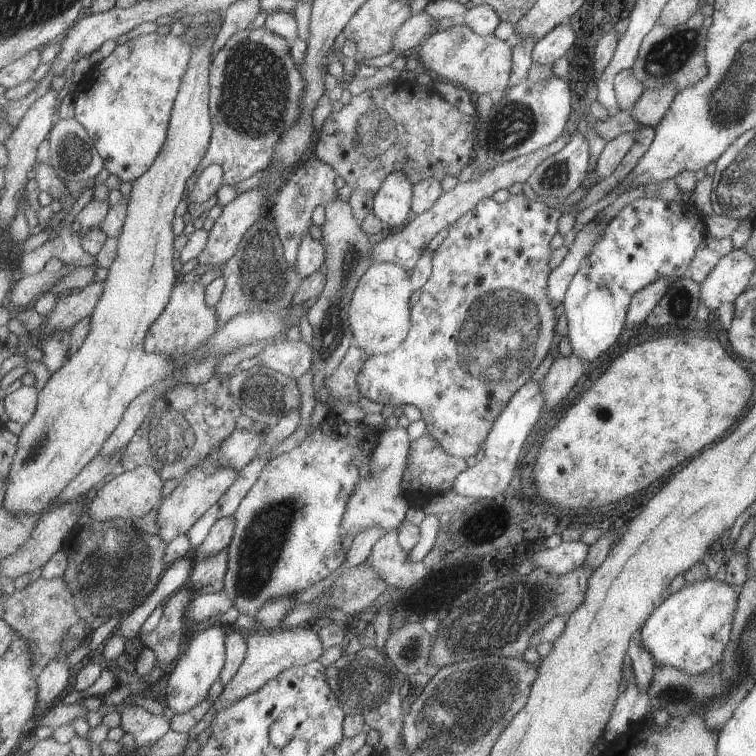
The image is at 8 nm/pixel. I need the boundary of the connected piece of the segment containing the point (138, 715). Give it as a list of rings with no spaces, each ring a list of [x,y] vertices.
[[[135,704],[126,706],[122,712],[121,727],[132,734],[136,747],[154,745],[166,732],[171,730],[171,721],[162,715],[156,716]]]

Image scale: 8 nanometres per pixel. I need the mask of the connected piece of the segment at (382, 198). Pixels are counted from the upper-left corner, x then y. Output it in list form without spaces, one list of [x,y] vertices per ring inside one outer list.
[[[394,172],[375,196],[372,213],[389,228],[400,230],[410,218],[410,210],[413,210],[410,206],[413,206],[412,184],[405,173]]]

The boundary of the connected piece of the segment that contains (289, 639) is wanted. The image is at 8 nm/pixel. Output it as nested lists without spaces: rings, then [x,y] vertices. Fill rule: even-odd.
[[[317,624],[300,626],[294,629],[275,630],[274,632],[252,631],[246,633],[247,652],[239,672],[225,685],[224,691],[214,702],[216,711],[222,711],[231,703],[240,701],[245,695],[257,692],[266,682],[278,677],[289,667],[302,667],[316,661],[325,649],[316,632]]]

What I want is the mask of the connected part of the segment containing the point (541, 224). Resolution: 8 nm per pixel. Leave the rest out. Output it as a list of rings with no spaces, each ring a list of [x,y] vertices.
[[[524,194],[510,195],[510,199],[504,204],[496,203],[492,197],[483,199],[476,204],[469,212],[460,216],[448,230],[448,236],[442,240],[442,244],[433,252],[431,264],[433,265],[430,279],[418,291],[418,297],[413,304],[412,318],[413,328],[410,328],[409,335],[394,351],[384,355],[370,355],[362,372],[358,376],[358,386],[363,397],[383,405],[390,405],[396,408],[399,413],[406,405],[414,405],[422,411],[422,419],[426,423],[425,432],[435,437],[453,456],[462,459],[472,458],[479,452],[493,429],[493,424],[498,416],[505,411],[513,395],[525,387],[526,382],[532,378],[532,372],[536,370],[544,356],[550,352],[552,336],[554,336],[554,312],[552,302],[548,296],[548,279],[550,275],[550,238],[556,234],[558,220],[563,215],[560,208],[550,208],[547,204],[538,200],[529,200]]]

